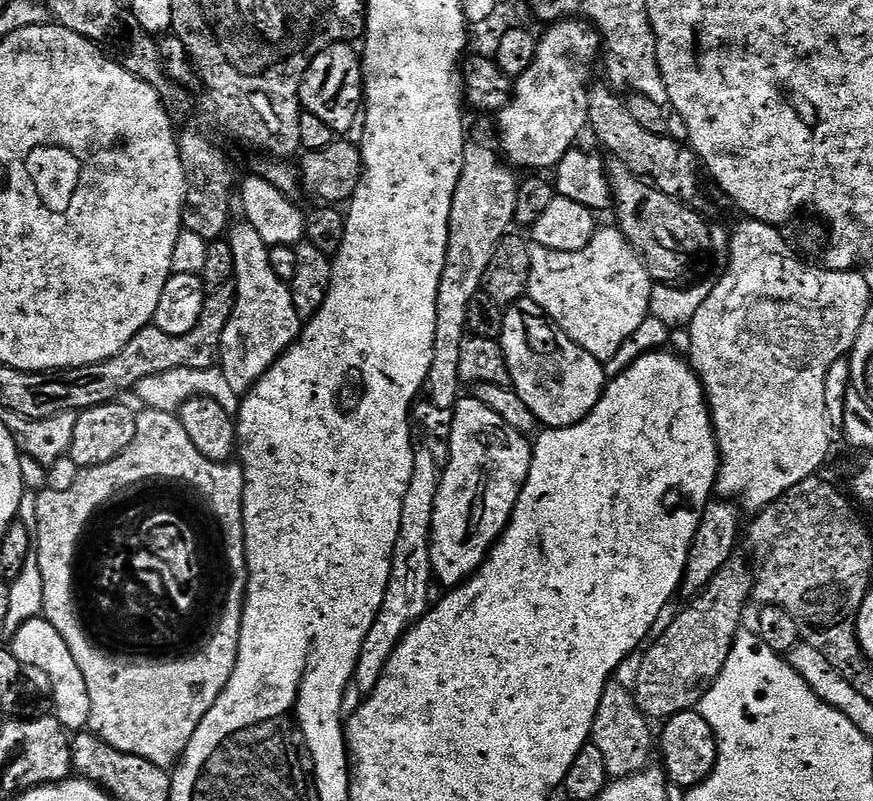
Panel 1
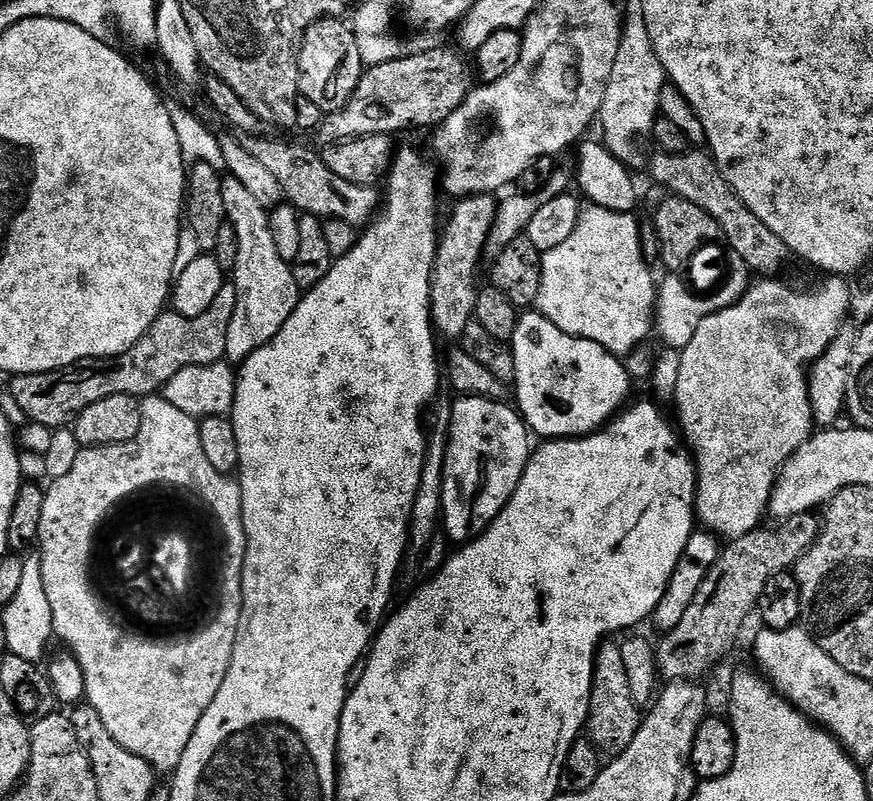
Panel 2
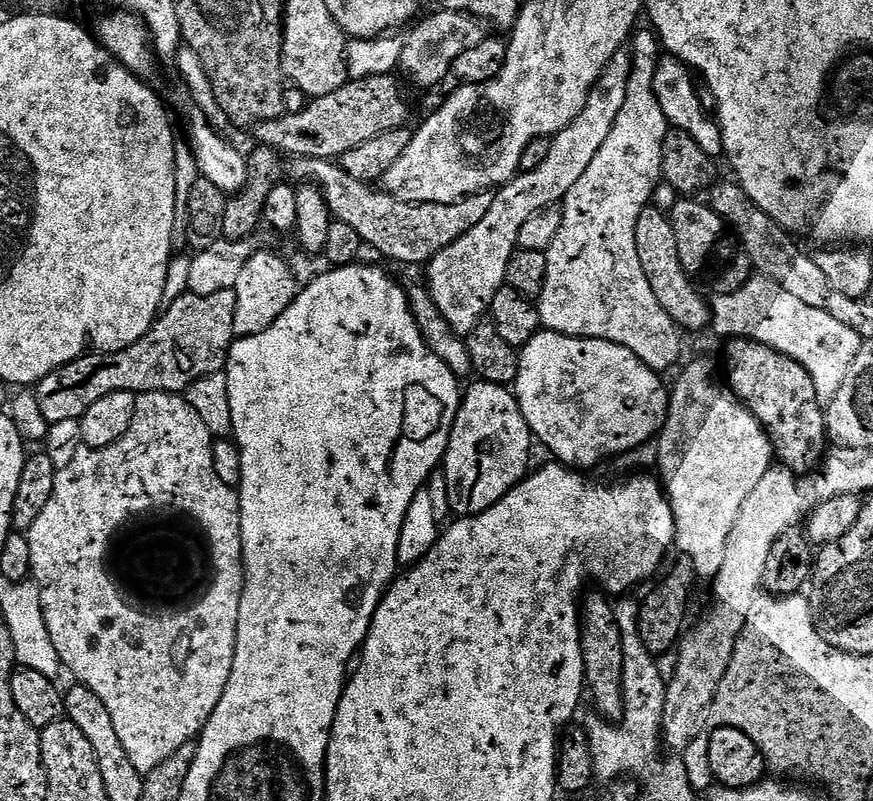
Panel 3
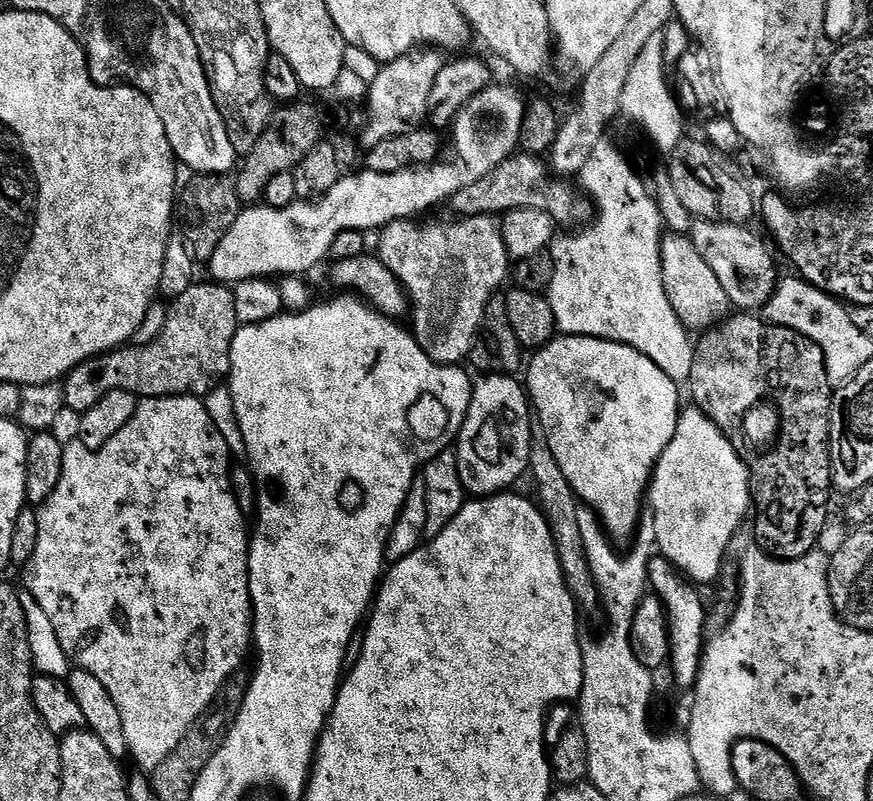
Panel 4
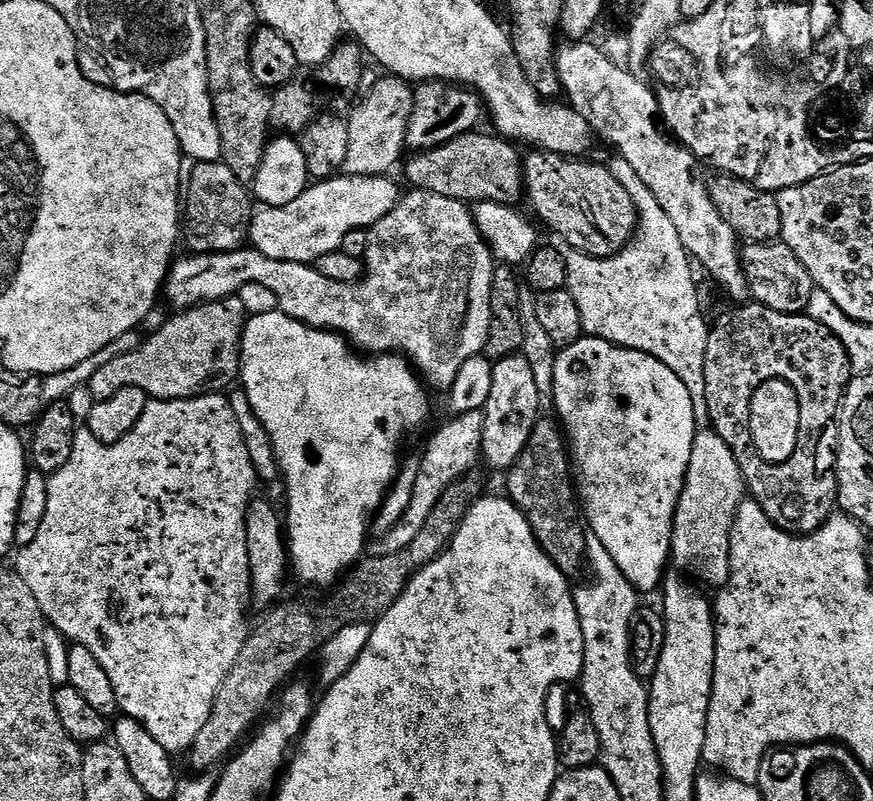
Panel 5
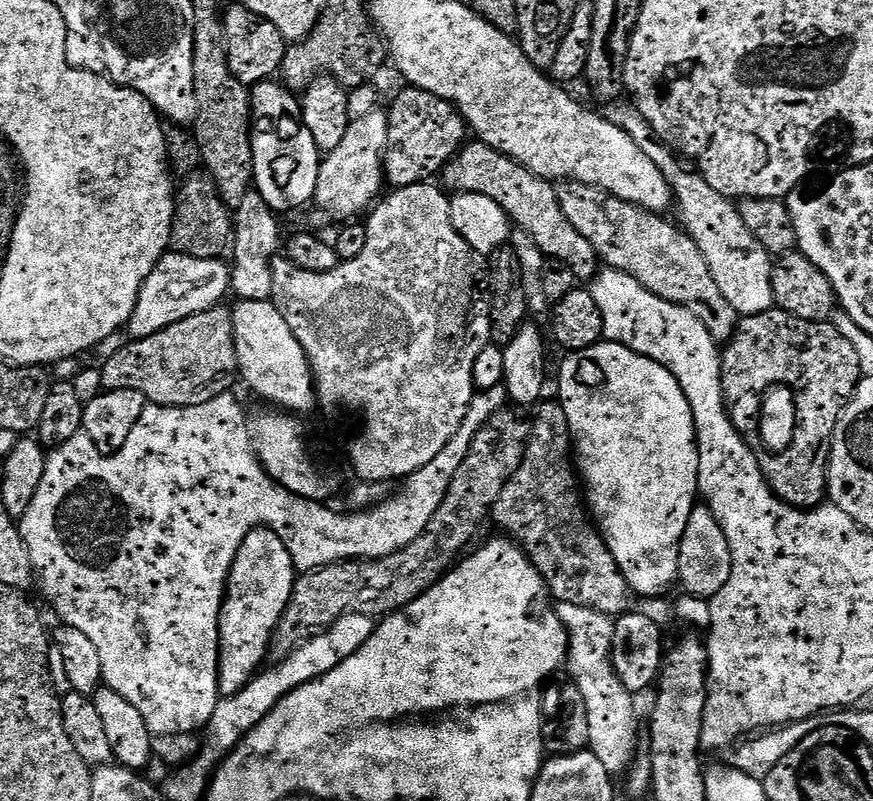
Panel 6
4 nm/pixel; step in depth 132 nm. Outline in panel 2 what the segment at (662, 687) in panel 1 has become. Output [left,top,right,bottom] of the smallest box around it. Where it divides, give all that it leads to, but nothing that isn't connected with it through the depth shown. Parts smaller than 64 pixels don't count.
[655,512,820,682]

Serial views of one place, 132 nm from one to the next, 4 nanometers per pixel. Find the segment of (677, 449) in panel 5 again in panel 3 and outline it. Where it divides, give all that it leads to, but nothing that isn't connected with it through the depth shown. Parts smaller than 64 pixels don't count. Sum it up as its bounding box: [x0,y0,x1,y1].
[514,330,669,470]

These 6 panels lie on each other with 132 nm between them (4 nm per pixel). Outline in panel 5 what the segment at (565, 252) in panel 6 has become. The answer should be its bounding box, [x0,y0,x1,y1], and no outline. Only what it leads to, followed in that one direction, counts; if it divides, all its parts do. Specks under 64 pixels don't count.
[403,130,524,205]

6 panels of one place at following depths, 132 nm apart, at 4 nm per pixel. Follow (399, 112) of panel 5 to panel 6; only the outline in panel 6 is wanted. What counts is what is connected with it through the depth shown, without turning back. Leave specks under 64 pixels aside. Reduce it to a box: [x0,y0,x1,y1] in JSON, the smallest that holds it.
[315,106,387,222]

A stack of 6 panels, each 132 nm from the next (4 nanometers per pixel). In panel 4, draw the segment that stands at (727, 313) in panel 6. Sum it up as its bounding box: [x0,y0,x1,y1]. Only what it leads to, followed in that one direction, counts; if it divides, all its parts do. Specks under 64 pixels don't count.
[450,154,594,230]

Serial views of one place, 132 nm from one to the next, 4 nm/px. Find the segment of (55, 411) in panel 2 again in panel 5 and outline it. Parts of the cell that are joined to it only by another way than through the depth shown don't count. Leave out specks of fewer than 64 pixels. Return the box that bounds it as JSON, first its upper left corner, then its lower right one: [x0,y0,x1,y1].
[87,298,246,401]

